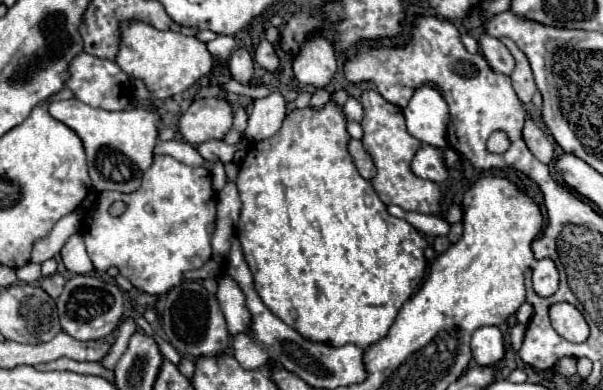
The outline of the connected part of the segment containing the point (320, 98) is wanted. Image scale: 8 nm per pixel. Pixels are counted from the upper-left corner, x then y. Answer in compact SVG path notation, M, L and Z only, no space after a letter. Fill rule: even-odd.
M316 89L312 99L310 99L310 107L312 109L322 109L328 101L330 101L330 93L326 89Z

